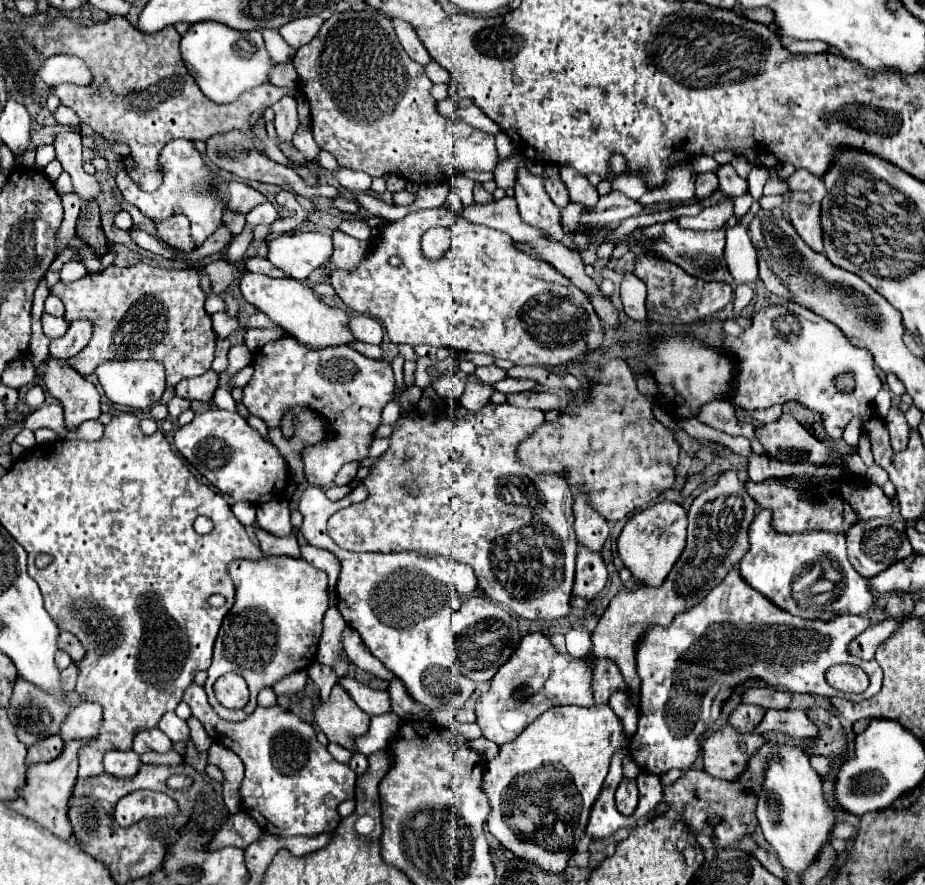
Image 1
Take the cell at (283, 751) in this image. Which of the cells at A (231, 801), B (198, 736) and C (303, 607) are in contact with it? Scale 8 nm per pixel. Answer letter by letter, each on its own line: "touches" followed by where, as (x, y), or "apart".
A: touches (243, 768)
B: touches (203, 727)
C: touches (218, 714)

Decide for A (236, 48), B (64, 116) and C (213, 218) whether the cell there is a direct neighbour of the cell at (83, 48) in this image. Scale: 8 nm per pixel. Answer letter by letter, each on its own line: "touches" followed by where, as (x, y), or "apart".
A: touches (200, 88)
B: touches (75, 113)
C: touches (160, 166)

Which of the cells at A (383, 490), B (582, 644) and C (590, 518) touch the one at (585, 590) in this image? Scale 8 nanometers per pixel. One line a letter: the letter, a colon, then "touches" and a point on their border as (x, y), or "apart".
A: touches (574, 573)
B: apart
C: touches (588, 549)

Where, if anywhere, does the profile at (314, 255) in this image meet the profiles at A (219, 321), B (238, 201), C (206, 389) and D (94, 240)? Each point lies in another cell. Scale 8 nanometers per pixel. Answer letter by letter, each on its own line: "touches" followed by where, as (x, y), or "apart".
A: apart
B: apart
C: apart
D: apart

